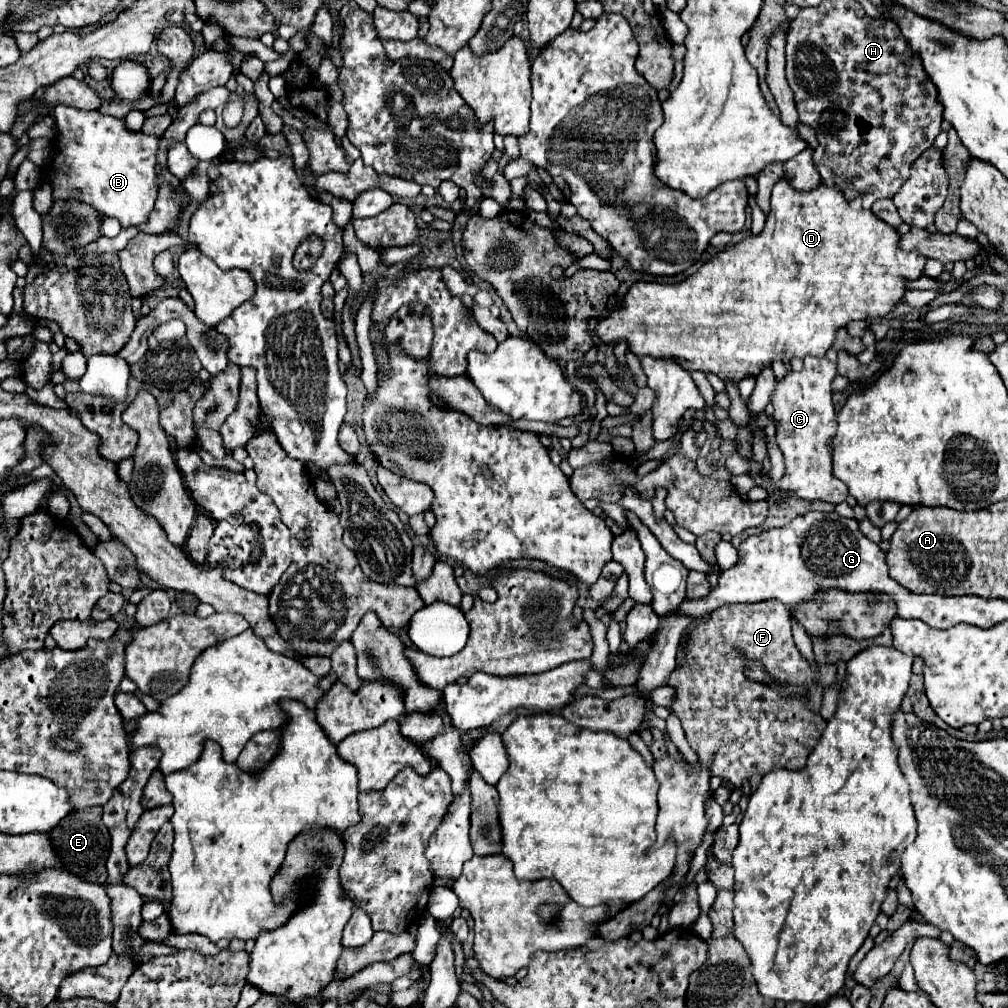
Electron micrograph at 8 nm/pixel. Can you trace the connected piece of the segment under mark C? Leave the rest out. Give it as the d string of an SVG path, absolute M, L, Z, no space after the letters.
M806 357L804 369L800 373L790 371L774 389L772 393L772 405L774 405L774 417L776 417L776 441L784 453L786 461L786 473L778 483L778 489L794 493L796 497L808 499L808 501L828 501L828 503L842 503L848 497L848 487L842 481L836 481L832 477L832 449L830 449L830 437L836 433L836 411L832 403L832 379L836 377L836 365L830 363L826 357Z

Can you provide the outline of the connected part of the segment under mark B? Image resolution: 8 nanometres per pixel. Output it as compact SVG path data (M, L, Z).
M58 103L52 109L56 123L56 151L46 169L54 193L52 199L76 199L92 205L104 217L116 217L122 227L132 227L148 221L148 213L156 201L156 149L158 139L142 131L128 131L122 119L112 115L84 113Z

